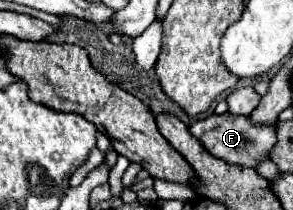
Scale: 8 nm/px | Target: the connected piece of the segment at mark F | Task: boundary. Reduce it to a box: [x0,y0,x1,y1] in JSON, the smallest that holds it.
[189,113,273,167]

